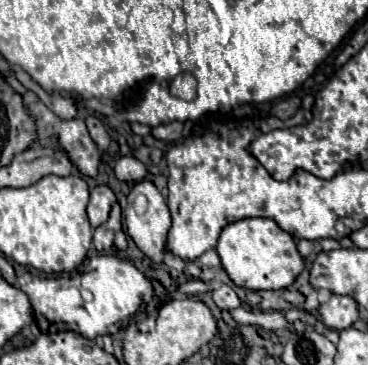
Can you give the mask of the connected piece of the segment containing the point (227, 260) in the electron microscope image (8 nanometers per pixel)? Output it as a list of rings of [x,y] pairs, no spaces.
[[[244,218],[244,220],[238,220],[238,222],[232,222],[228,224],[222,234],[220,234],[220,240],[218,240],[218,246],[216,246],[216,252],[222,260],[222,266],[226,270],[226,274],[230,276],[230,280],[240,286],[240,288],[248,288],[248,290],[280,290],[280,288],[286,288],[290,286],[296,276],[304,270],[304,260],[302,256],[298,254],[296,250],[296,242],[294,238],[284,232],[274,220],[270,218]]]

